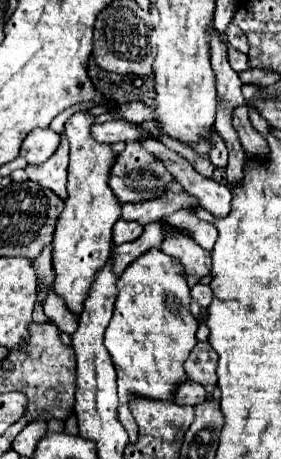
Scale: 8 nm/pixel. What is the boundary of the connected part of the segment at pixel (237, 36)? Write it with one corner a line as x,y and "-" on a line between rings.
229,24
229,28
227,28
227,42
235,48
235,50
239,50
239,52
249,52
249,44
247,44
247,36
241,32
241,28
237,28
237,24

